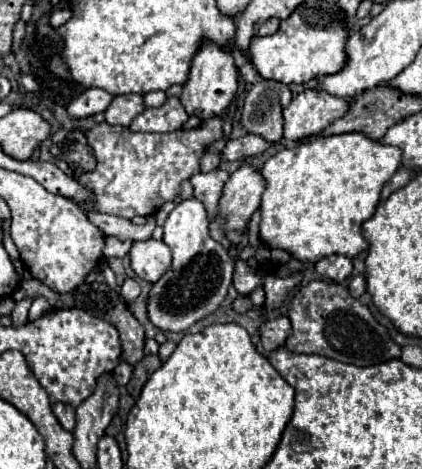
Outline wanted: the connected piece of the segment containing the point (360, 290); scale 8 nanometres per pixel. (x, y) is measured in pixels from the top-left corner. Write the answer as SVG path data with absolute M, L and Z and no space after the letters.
M356 275L356 277L352 277L348 289L350 289L350 295L352 295L352 297L356 297L356 299L362 297L362 295L366 293L366 277L364 277L364 275Z

